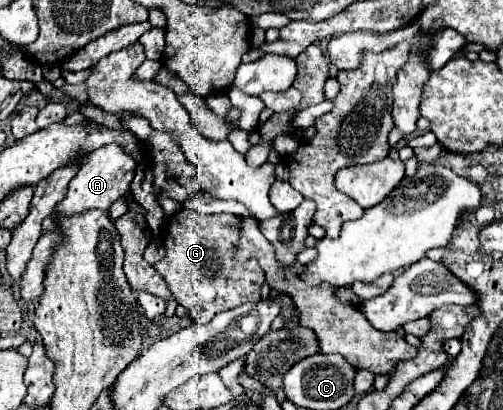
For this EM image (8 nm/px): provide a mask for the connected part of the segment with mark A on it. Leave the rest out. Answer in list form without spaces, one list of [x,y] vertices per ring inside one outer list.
[[[106,144],[104,148],[98,148],[96,152],[92,152],[92,156],[88,156],[88,160],[84,160],[82,168],[68,184],[68,192],[64,200],[56,206],[56,212],[70,216],[70,214],[86,212],[90,208],[110,210],[112,202],[128,194],[130,182],[134,178],[134,168],[136,168],[136,160],[132,160],[132,156],[128,156],[128,152],[120,148],[120,144]]]

